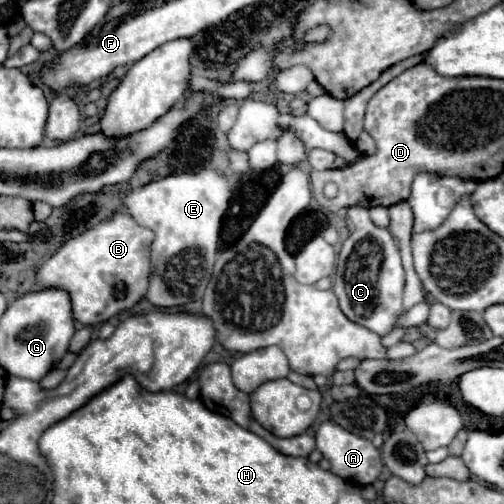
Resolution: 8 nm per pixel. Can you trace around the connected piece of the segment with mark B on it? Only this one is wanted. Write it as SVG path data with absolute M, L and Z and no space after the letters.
M116 213L112 219L100 221L98 225L86 229L78 237L66 241L38 271L38 289L60 287L70 293L74 319L82 325L96 325L108 321L112 315L132 309L138 301L146 297L148 277L150 277L150 243L154 233L148 227L138 225L128 213Z

